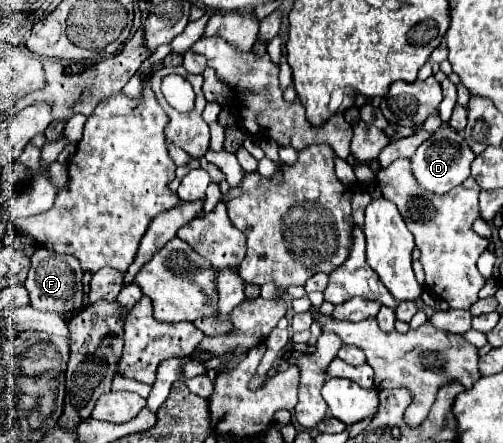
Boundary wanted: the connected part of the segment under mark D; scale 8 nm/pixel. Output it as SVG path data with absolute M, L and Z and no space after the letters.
M441 127L411 157L411 171L419 187L423 187L425 191L431 191L431 195L445 195L447 191L461 185L469 177L469 167L473 159L475 155L467 147L463 135L451 127Z

